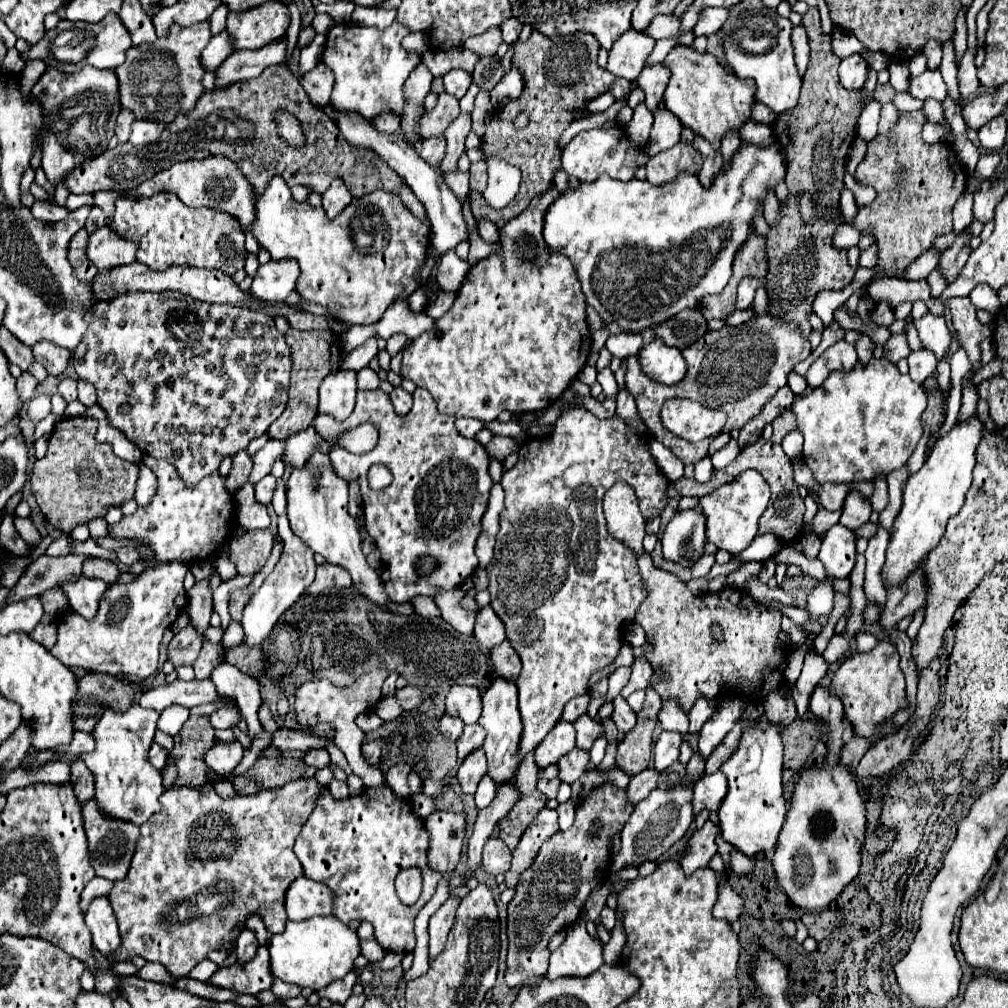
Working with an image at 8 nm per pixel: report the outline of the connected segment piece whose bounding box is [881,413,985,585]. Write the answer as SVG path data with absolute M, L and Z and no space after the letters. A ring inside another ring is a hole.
M975 413L971 419L957 423L949 433L945 433L933 447L925 465L909 477L903 489L903 509L895 519L895 529L887 549L887 561L881 569L883 581L889 585L899 585L907 575L923 563L927 553L939 543L945 533L949 517L957 515L965 501L965 493L971 487L971 471L975 467L975 451L983 437L985 425Z

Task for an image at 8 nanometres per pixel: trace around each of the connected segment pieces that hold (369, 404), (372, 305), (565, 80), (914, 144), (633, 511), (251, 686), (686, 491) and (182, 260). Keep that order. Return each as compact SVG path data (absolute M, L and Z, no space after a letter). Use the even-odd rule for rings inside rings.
M375 389L375 391L359 391L357 393L357 405L355 411L341 423L333 421L333 417L321 417L317 415L313 421L313 427L323 437L329 437L329 441L337 443L337 429L351 429L353 425L361 425L361 421L373 421L381 429L381 437L375 449L363 455L345 453L345 449L333 447L329 457L333 471L343 477L345 481L359 481L361 495L363 495L363 513L365 513L365 525L367 533L375 539L377 549L381 551L381 559L385 569L389 571L389 581L385 583L385 589L393 603L411 603L417 595L433 597L437 589L455 589L465 579L469 579L477 569L477 557L473 553L473 545L477 539L477 533L481 533L481 513L485 513L485 505L489 501L489 491L493 487L493 479L489 475L489 455L485 453L483 445L479 445L473 439L465 439L455 429L455 417L443 415L433 405L433 397L429 397L427 389L417 389L413 395L413 409L407 417L397 417L393 411L391 399L387 393ZM381 463L393 473L393 483L381 491L373 491L367 485L367 471L371 465ZM419 557L435 557L439 561L439 567L429 577L419 577L415 571L415 563Z
M273 177L265 193L257 197L255 205L253 233L259 245L269 251L273 261L295 259L301 269L295 287L297 293L305 301L327 307L335 319L347 325L377 323L387 307L391 307L397 299L407 301L421 285L419 269L423 267L429 249L429 221L417 219L401 203L399 195L373 191L361 201L361 207L379 207L383 221L387 223L389 241L377 253L363 255L353 241L351 221L356 216L355 201L335 221L329 221L321 207L317 209L309 203L295 203L285 181L281 177Z
M535 31L527 41L515 43L515 57L513 63L521 69L525 89L523 95L509 105L505 105L501 111L497 111L487 127L485 139L481 141L481 147L487 155L495 155L509 165L515 165L521 169L521 187L515 199L505 209L491 209L485 205L485 209L471 209L475 219L489 219L499 229L517 217L529 201L535 195L545 193L545 189L553 183L553 173L561 167L561 151L557 147L559 135L571 125L573 109L585 109L585 103L595 99L597 95L609 91L615 77L609 71L603 71L597 65L597 39L591 33L577 31L569 35L553 35L545 37L543 33ZM517 113L529 113L529 125L521 131L513 127L513 119Z
M923 111L903 113L889 135L877 135L869 143L865 161L855 171L855 181L875 187L877 197L873 203L858 208L851 225L861 233L873 233L879 249L877 269L885 271L885 277L905 279L907 267L929 251L937 237L951 233L951 211L967 183L967 175L949 145L929 145L921 139L923 123ZM897 169L903 169L903 173L897 175Z
M617 481L617 485L605 493L603 503L609 533L627 541L637 553L637 563L649 591L635 615L635 623L643 627L647 643L653 645L653 649L645 653L645 659L657 675L653 689L659 693L661 701L675 699L685 713L691 711L699 697L717 699L729 693L739 693L753 701L765 701L785 679L783 671L787 667L789 651L779 647L783 611L767 607L755 601L749 593L731 587L725 587L721 593L707 591L705 595L693 595L675 575L657 569L651 557L643 551L641 541L645 537L645 519L641 517L633 489L623 481ZM713 625L721 627L723 639L713 635Z
M219 663L211 673L211 681L217 685L219 695L237 699L237 707L249 725L249 737L257 737L263 731L257 717L257 709L261 705L259 683L229 663Z
M785 411L783 415L779 415L779 417L773 421L773 437L771 437L769 441L759 439L757 443L745 447L745 449L737 455L737 459L735 459L731 465L727 465L727 467L721 469L721 471L713 471L709 483L697 483L697 481L691 479L691 477L683 477L683 479L675 481L673 485L675 485L677 491L683 493L683 495L703 497L703 495L713 493L717 487L735 481L743 471L755 469L757 473L761 473L761 477L765 477L765 481L769 483L769 489L771 489L771 501L769 501L769 507L767 507L765 515L763 515L761 521L759 521L759 533L771 531L771 533L775 533L783 543L797 541L797 539L801 537L801 533L803 533L803 513L805 513L805 505L803 505L803 501L801 501L801 497L799 497L799 491L797 491L797 485L795 485L795 481L793 481L793 465L791 465L791 459L789 459L789 457L783 453L783 449L781 449L781 439L783 439L789 431L793 431L793 429L797 429L797 419L795 419L795 415L793 415L791 411Z
M159 193L149 199L121 199L117 201L115 217L109 223L121 237L139 243L137 261L163 271L171 265L219 269L225 275L233 275L245 265L245 235L237 221L225 213L217 213L209 207L189 209L181 205L181 199L173 193Z

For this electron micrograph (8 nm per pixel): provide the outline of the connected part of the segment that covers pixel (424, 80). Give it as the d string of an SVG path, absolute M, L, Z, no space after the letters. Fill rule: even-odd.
M421 62L405 83L405 119L403 119L401 129L411 139L411 143L413 143L413 127L419 119L417 107L423 103L425 95L431 91L431 81L433 81L431 71Z

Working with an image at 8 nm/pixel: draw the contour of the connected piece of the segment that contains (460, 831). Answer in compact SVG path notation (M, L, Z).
M435 811L425 819L431 837L429 865L435 871L453 871L459 863L463 841L467 839L465 815Z

